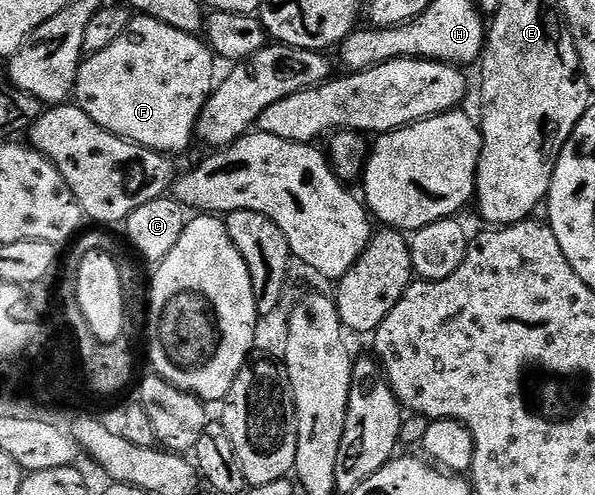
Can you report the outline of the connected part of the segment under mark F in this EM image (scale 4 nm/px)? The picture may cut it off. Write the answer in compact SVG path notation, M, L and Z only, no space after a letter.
M136 16L110 48L89 54L81 61L74 102L86 112L86 116L90 116L90 120L94 120L94 124L106 128L111 134L128 142L137 142L145 151L156 150L160 154L175 156L191 144L202 108L212 95L212 58L213 51L197 35L170 28L170 24L162 24L162 20Z

